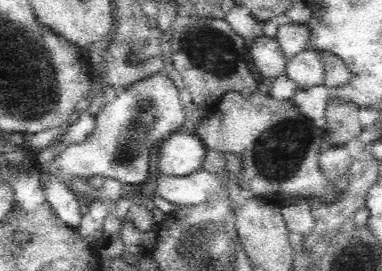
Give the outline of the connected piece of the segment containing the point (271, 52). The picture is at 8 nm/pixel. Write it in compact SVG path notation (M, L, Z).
M265 35L256 37L250 47L254 67L257 67L264 79L271 81L285 73L285 56L276 39Z

